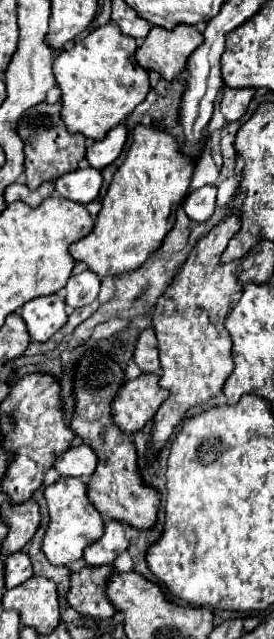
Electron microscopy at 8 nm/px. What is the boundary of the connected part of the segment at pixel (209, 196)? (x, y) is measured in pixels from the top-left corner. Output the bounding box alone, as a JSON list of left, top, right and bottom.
[183,186,217,222]

